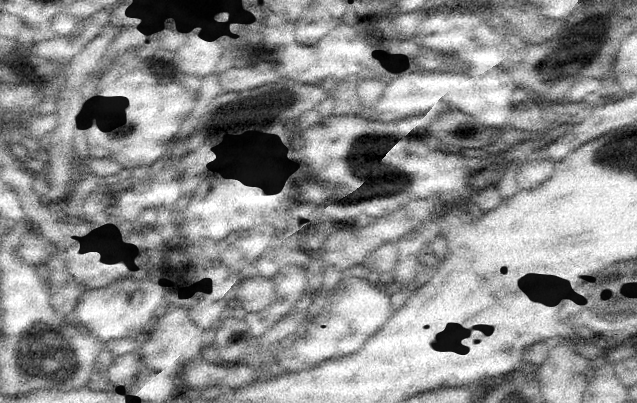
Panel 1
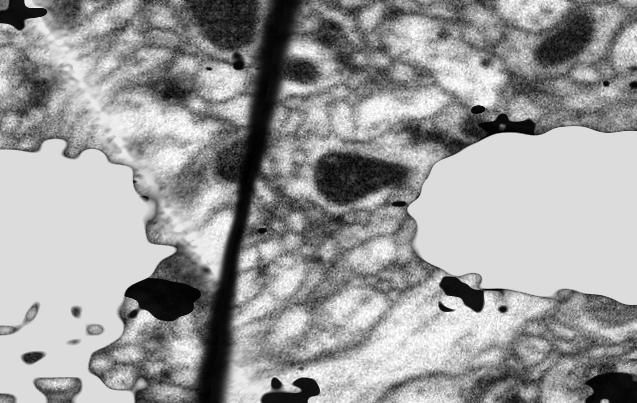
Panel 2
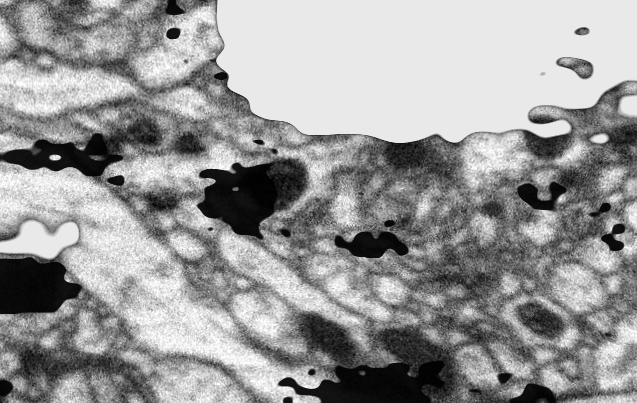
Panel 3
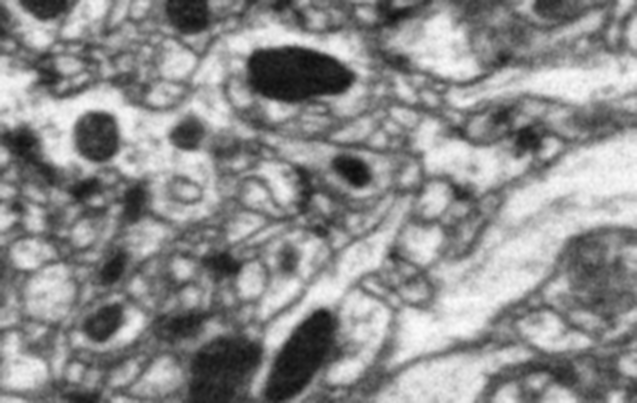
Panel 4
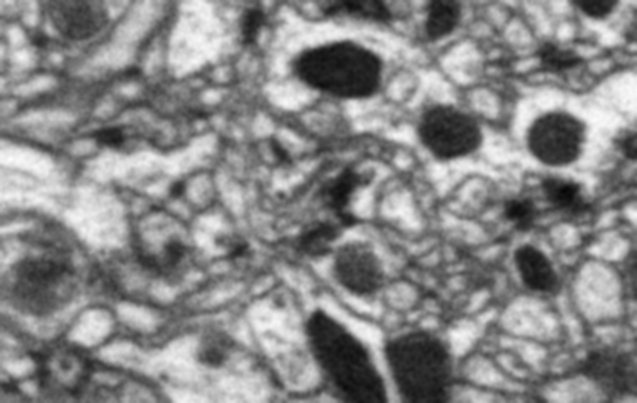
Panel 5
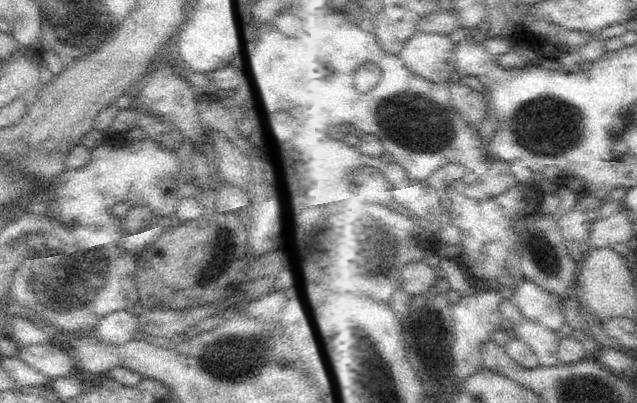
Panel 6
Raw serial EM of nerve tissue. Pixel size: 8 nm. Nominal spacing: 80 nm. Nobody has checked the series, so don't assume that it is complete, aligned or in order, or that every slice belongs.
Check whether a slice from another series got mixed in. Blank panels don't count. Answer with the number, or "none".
none

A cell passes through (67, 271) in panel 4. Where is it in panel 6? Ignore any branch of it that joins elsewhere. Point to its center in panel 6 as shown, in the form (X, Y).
(606, 285)

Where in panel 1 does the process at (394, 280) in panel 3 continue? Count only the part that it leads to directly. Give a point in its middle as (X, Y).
(255, 292)

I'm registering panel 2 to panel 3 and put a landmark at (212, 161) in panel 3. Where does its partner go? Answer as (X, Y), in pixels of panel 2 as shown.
(405, 154)

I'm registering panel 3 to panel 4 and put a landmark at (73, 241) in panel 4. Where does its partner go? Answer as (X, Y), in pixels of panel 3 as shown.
(561, 241)

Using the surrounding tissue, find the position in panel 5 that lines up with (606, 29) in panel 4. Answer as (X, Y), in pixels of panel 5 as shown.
(27, 48)

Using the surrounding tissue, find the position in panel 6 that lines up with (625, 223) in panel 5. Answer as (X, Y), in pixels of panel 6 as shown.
(632, 208)

